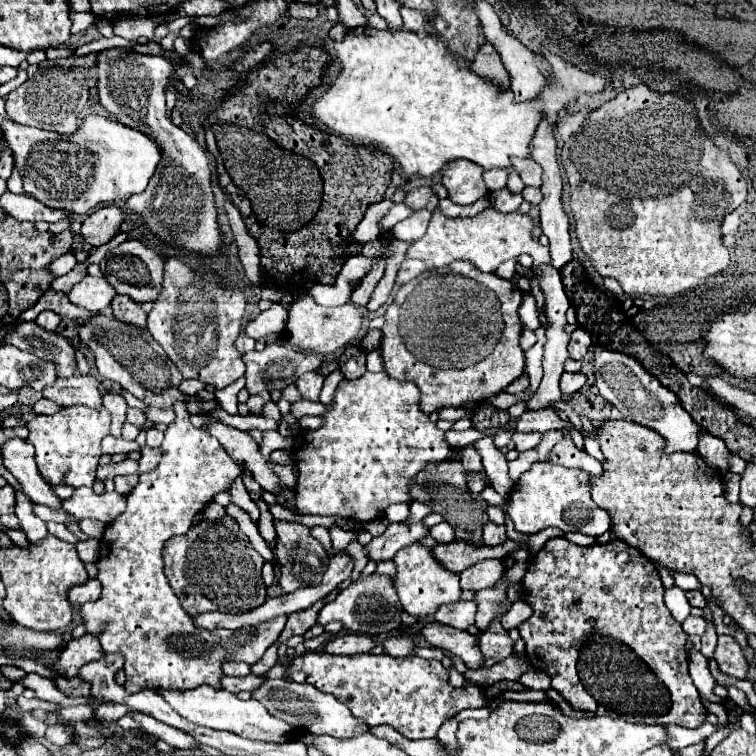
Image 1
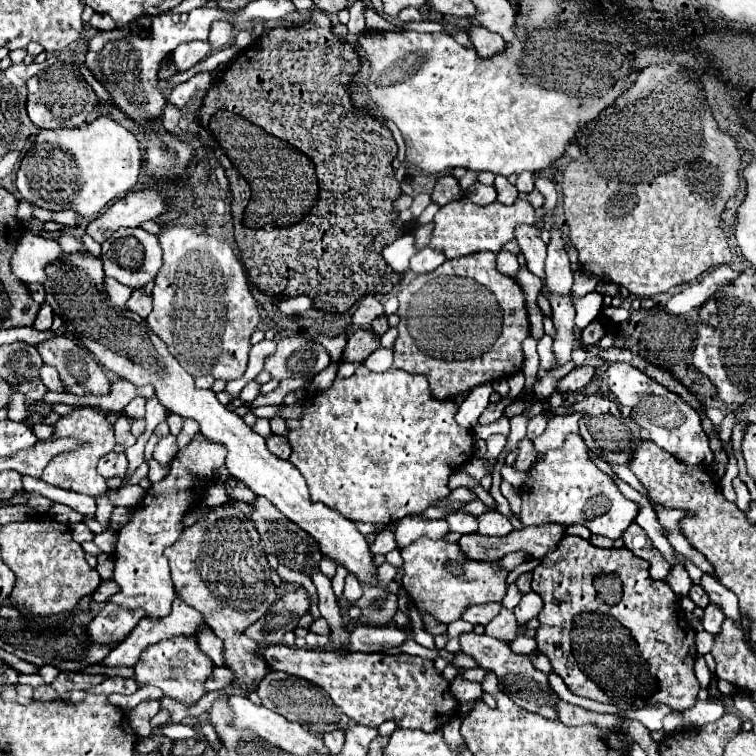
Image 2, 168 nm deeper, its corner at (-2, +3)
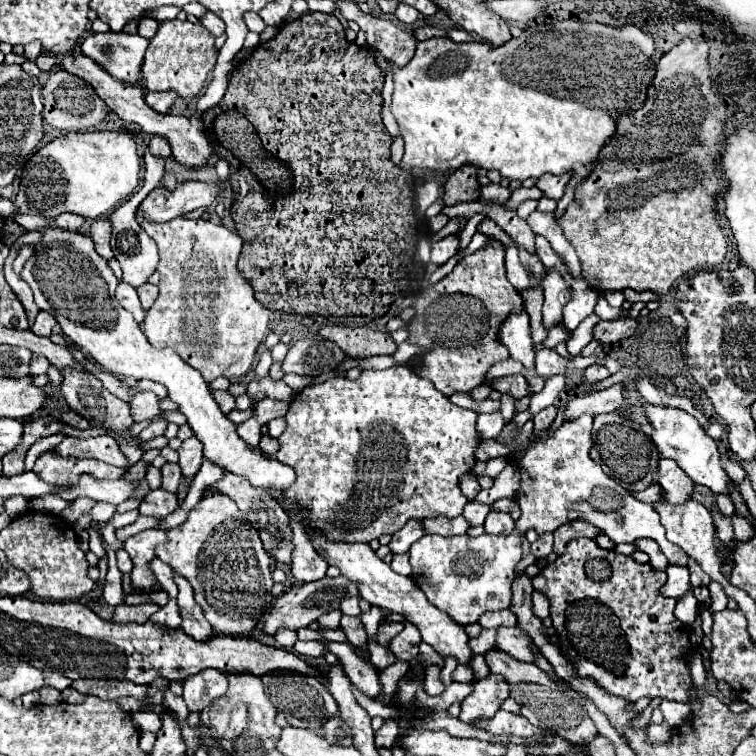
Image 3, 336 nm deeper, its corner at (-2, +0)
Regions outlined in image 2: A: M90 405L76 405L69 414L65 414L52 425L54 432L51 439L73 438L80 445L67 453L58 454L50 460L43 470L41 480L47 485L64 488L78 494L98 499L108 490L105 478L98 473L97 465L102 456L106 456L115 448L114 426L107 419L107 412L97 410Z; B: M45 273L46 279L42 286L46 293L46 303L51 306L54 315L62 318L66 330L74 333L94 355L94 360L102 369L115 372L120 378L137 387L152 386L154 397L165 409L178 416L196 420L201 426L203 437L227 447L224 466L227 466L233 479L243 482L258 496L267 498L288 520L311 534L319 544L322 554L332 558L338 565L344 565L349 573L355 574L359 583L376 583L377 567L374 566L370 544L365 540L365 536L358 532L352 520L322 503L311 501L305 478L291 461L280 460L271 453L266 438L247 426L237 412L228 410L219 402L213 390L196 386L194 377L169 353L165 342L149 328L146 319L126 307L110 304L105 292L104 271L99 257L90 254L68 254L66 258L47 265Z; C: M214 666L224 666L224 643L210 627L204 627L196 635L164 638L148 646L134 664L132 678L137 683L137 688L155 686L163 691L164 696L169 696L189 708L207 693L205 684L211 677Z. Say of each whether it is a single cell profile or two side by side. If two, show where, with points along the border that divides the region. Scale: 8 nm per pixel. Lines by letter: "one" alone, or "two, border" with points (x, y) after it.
A: one
B: one
C: two, border (196, 635), (199, 648), (214, 665)

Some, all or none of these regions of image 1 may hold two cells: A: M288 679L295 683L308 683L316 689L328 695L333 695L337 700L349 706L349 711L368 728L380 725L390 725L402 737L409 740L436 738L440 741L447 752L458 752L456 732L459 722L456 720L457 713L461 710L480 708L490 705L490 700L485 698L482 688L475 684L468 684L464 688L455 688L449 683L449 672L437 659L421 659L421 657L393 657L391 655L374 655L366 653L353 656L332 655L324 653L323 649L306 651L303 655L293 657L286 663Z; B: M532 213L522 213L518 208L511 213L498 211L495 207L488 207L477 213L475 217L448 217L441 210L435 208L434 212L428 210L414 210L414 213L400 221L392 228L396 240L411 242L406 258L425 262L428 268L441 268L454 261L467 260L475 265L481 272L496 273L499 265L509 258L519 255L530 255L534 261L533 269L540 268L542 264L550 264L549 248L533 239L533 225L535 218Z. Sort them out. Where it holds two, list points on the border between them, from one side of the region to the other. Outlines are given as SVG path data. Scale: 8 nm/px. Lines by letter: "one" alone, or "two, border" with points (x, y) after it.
A: two, border (455, 717), (448, 718), (438, 728), (436, 737)
B: two, border (432, 212), (424, 233), (411, 242)

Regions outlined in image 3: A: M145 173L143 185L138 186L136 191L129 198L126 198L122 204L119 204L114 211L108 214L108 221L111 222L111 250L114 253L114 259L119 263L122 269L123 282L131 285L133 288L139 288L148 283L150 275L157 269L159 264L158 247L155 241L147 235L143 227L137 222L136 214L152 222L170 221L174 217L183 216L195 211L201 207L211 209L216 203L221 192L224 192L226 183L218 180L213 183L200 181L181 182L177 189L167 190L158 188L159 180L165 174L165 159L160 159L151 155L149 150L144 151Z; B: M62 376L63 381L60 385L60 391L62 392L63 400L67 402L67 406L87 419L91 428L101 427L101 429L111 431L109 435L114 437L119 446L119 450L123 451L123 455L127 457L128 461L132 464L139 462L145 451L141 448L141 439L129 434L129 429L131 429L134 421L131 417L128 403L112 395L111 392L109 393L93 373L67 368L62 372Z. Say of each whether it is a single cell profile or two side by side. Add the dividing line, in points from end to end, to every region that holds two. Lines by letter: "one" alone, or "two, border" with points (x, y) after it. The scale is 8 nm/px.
A: two, border (157, 187), (140, 203), (137, 207), (138, 212)
B: one

